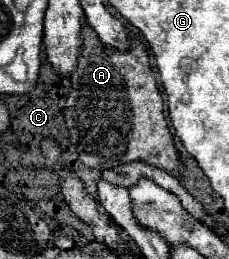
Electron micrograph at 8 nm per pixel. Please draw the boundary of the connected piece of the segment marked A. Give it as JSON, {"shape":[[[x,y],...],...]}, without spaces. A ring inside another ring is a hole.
{"shape":[[[89,26],[83,30],[83,54],[79,58],[77,70],[71,76],[71,92],[65,104],[65,124],[69,128],[69,140],[77,148],[77,162],[93,168],[107,170],[121,164],[129,164],[141,160],[155,168],[167,170],[169,174],[179,176],[177,172],[183,168],[179,152],[173,142],[173,134],[169,132],[165,114],[163,114],[163,98],[159,92],[159,84],[153,78],[149,56],[139,40],[131,42],[127,52],[119,52],[115,48],[107,48],[99,42],[97,34],[91,32]]]}

